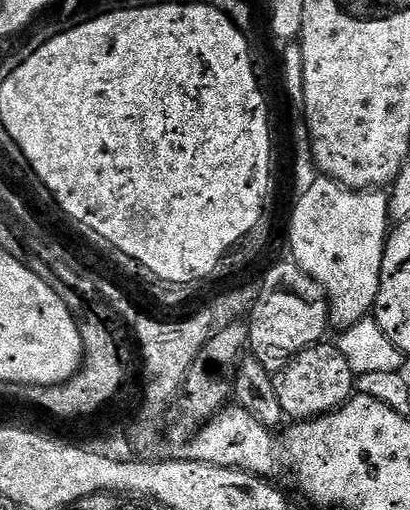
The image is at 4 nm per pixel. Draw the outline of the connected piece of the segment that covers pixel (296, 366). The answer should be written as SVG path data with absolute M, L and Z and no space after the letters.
M333 342L304 348L273 377L275 394L279 394L279 406L283 406L286 417L293 422L315 420L340 408L354 395L353 383L355 377L351 366L347 366L347 358L343 358Z

